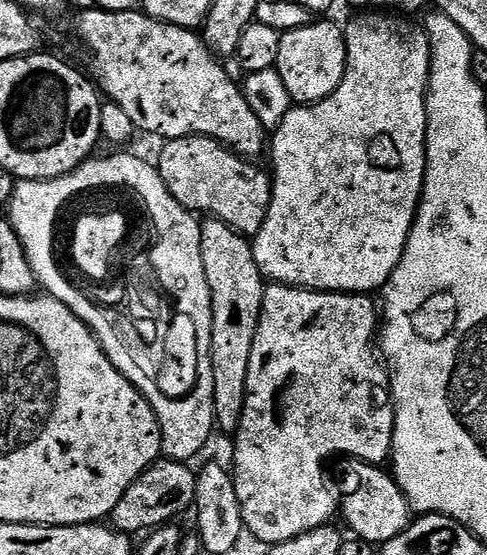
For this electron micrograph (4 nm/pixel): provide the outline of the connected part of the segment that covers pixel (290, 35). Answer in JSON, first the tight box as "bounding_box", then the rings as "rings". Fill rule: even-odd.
{"bounding_box":[275,20,347,103],"rings":[[[313,20],[307,26],[281,33],[281,52],[277,52],[275,69],[296,103],[320,102],[322,98],[330,96],[345,76],[346,63],[347,36],[342,25]]]}

